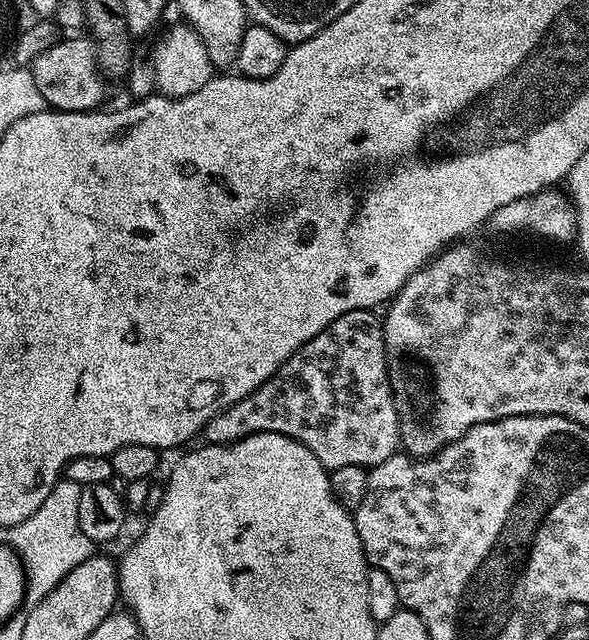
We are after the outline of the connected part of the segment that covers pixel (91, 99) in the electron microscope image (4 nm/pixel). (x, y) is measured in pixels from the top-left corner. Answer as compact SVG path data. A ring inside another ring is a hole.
M76 36L61 40L33 61L32 73L36 88L40 88L40 96L44 96L47 107L72 112L94 112L103 105L102 97L106 94L107 83L98 68L93 42L86 36L72 37Z

